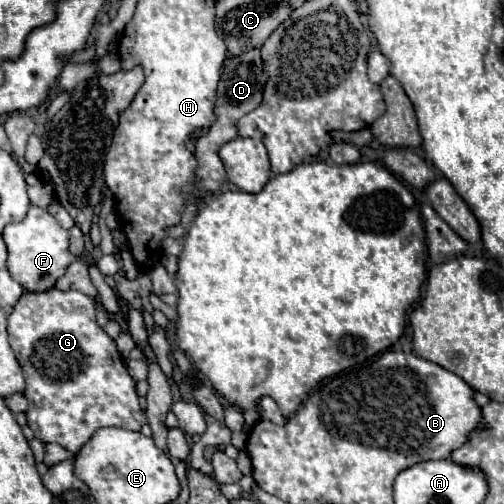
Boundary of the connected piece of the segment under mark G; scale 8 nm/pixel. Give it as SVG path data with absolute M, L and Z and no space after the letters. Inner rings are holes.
M56 288L44 294L26 292L8 316L8 340L26 378L24 396L28 398L28 426L40 442L60 444L76 456L102 426L140 430L146 424L146 412L138 404L136 382L128 374L116 342L98 326L94 304L86 294L78 290L62 292Z

